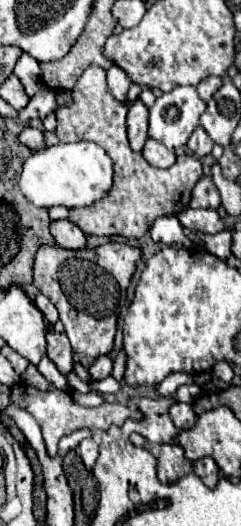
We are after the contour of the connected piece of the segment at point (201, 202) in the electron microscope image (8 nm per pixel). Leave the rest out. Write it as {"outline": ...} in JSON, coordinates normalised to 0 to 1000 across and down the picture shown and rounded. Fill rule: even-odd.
{"outline":[[[838,335],[822,350],[797,361],[788,395],[905,395],[913,392],[913,369],[896,350],[871,335]]]}

